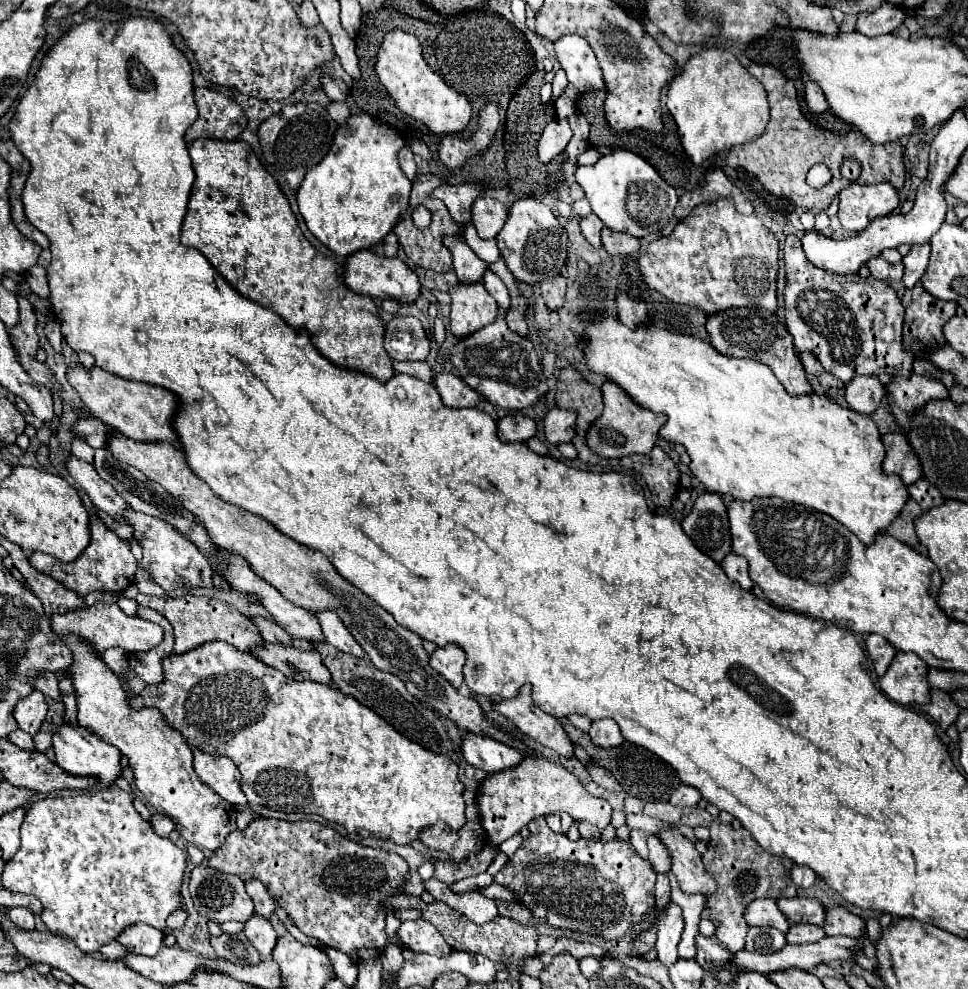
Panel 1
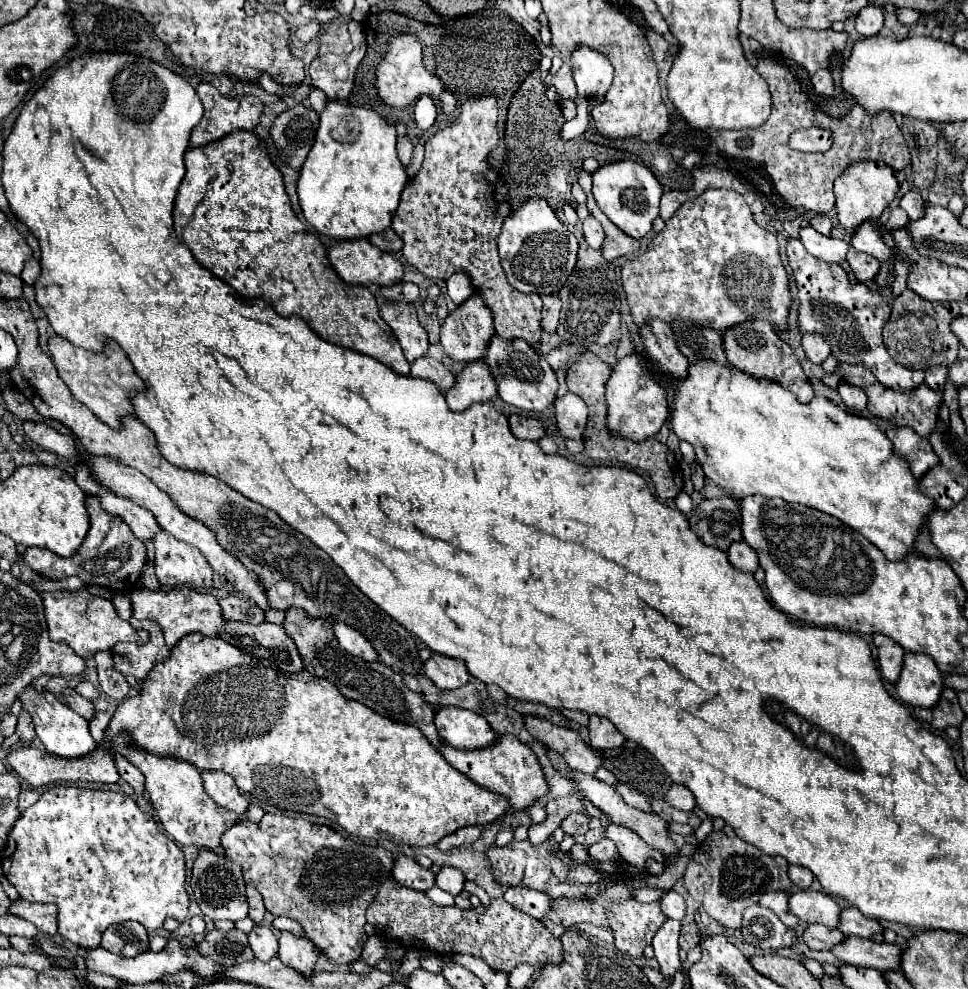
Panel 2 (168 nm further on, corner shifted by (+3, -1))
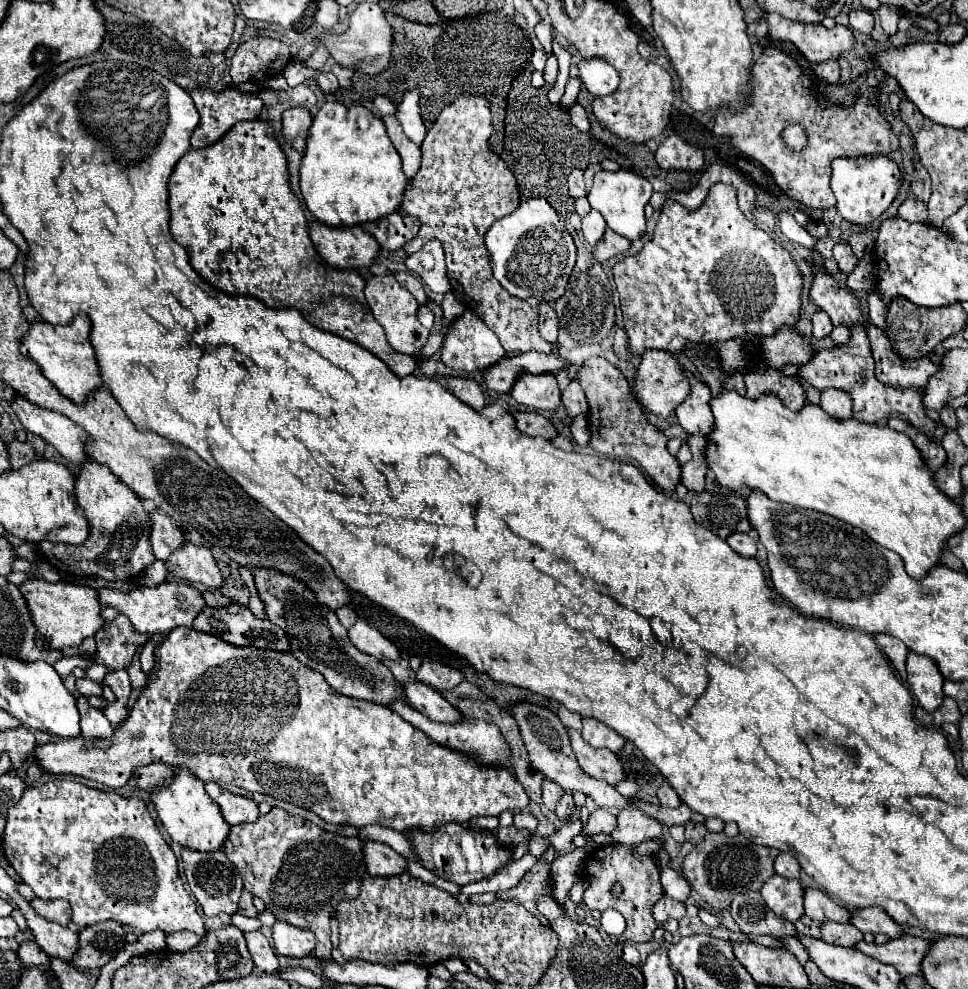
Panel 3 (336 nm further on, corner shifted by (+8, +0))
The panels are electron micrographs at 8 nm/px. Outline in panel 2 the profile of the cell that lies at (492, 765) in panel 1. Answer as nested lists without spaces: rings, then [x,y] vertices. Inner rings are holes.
[[[439,705],[435,709],[435,727],[449,745],[459,749],[483,749],[497,741],[497,733],[489,723],[469,709]]]

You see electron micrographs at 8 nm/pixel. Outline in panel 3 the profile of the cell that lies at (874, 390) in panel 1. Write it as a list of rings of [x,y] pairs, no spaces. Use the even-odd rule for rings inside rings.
[[[824,390],[820,406],[834,418],[852,418],[852,398],[842,390]]]

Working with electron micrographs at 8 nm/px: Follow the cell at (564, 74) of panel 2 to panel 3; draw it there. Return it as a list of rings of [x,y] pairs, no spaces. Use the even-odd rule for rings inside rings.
[[[550,56],[546,62],[546,68],[544,68],[544,80],[552,86],[556,82],[556,76],[558,76],[558,62],[554,56]]]

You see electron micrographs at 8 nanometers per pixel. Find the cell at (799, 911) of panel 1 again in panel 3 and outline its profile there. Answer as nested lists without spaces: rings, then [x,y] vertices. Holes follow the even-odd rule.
[[[806,888],[804,890],[804,914],[818,922],[838,922],[846,924],[850,918],[850,912],[842,906],[838,906],[832,898],[828,898],[818,888]]]

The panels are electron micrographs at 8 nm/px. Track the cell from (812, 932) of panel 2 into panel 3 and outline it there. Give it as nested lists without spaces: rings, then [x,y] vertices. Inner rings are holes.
[[[826,922],[820,928],[820,940],[828,944],[838,944],[838,946],[854,946],[856,942],[862,940],[862,932],[850,924]]]

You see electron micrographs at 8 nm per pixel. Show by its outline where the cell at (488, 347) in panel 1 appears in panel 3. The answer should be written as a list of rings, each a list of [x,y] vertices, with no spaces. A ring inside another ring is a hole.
[[[522,372],[514,380],[510,396],[532,410],[554,410],[560,406],[560,390],[554,374]]]

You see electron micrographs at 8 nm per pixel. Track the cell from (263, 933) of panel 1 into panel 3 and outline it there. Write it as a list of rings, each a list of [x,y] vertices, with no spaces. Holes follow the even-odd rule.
[[[260,930],[246,932],[244,936],[246,936],[246,944],[248,944],[248,950],[252,954],[252,960],[254,960],[256,968],[260,972],[274,972],[274,970],[278,970],[278,958],[276,958],[274,948],[268,942],[268,938]]]

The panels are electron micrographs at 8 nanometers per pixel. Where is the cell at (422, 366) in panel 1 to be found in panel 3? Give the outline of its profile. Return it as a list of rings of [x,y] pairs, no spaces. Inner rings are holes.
[[[442,378],[442,384],[446,390],[450,390],[460,402],[468,404],[474,410],[482,410],[484,408],[484,392],[480,388],[480,384],[474,378]]]

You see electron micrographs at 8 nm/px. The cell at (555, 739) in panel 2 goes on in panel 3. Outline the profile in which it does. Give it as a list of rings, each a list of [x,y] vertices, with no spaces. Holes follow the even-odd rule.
[[[568,728],[568,736],[572,742],[572,750],[576,754],[576,760],[586,774],[590,774],[592,778],[606,780],[608,784],[618,784],[620,780],[624,780],[622,764],[614,752],[606,748],[604,750],[592,748],[590,744],[584,742],[582,734],[572,728]]]

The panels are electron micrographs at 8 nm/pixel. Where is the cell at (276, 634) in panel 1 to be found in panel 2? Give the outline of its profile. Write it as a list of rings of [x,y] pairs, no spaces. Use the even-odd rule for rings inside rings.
[[[229,595],[225,599],[219,599],[219,605],[221,605],[221,613],[225,619],[245,621],[245,623],[255,623],[255,625],[265,621],[265,613],[255,603],[251,603],[249,599]]]

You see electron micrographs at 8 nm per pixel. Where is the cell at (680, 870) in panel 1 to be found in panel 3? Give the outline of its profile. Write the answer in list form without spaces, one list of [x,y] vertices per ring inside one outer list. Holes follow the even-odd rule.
[[[518,702],[516,706],[512,706],[510,712],[516,714],[516,720],[522,730],[522,738],[526,742],[526,750],[530,754],[530,762],[532,762],[534,770],[542,772],[548,780],[560,784],[564,790],[584,792],[588,798],[592,798],[598,804],[598,808],[610,808],[610,810],[622,812],[630,806],[628,798],[620,796],[614,786],[608,786],[608,782],[602,782],[602,780],[596,780],[596,778],[590,778],[588,774],[584,774],[584,770],[578,766],[574,752],[570,748],[566,726],[558,720],[556,712],[536,706],[536,704],[524,704],[524,702]]]

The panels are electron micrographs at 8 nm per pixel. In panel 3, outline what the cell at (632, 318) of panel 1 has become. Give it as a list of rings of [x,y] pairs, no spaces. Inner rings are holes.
[[[684,370],[688,382],[690,382],[690,394],[686,398],[686,402],[682,402],[676,408],[676,416],[680,426],[688,432],[688,434],[700,434],[706,436],[706,432],[710,432],[712,426],[712,410],[708,406],[710,400],[710,390],[704,382],[700,382],[690,370]]]

